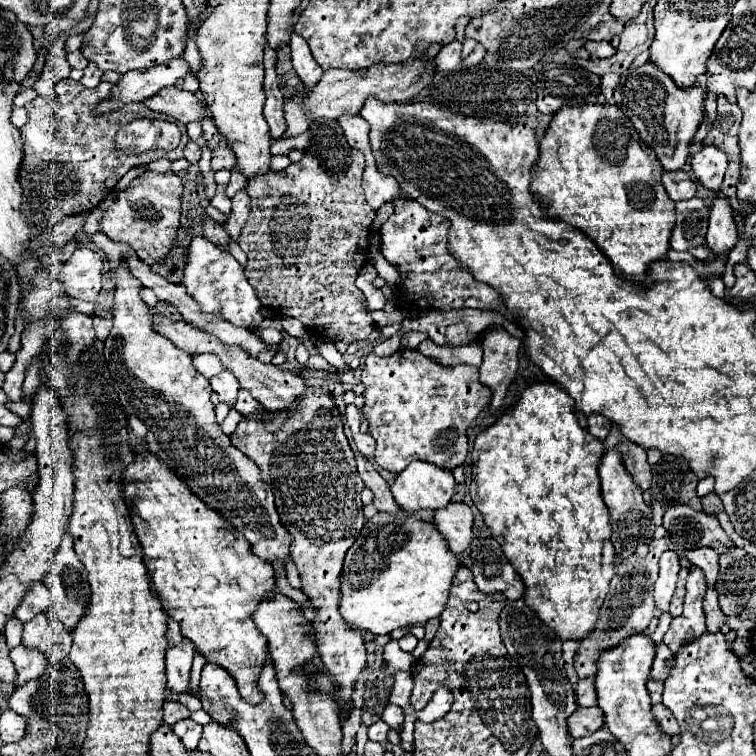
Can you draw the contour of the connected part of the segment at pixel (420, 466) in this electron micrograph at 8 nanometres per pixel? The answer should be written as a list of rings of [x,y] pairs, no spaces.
[[[412,461],[402,473],[396,475],[390,489],[396,503],[404,511],[434,511],[448,505],[454,495],[456,481],[450,469],[440,469],[428,461]]]

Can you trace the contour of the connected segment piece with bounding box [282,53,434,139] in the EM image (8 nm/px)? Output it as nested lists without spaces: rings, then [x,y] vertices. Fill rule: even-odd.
[[[416,53],[416,57],[408,59],[406,63],[398,65],[376,65],[362,71],[348,71],[348,69],[328,69],[322,79],[314,85],[314,89],[306,89],[304,93],[294,93],[292,97],[284,99],[284,119],[286,119],[286,131],[284,137],[294,137],[304,131],[308,131],[310,123],[316,119],[338,119],[344,113],[358,115],[364,107],[364,99],[376,97],[378,101],[394,101],[394,103],[406,103],[416,93],[420,93],[430,81],[432,81],[434,69],[426,63],[424,53]]]

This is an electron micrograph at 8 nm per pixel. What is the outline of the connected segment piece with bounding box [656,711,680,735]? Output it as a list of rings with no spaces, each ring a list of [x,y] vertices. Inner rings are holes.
[[[666,711],[666,717],[664,719],[656,719],[656,723],[658,723],[658,727],[664,731],[664,733],[668,733],[668,735],[678,735],[680,733],[680,725],[676,723],[676,719]]]

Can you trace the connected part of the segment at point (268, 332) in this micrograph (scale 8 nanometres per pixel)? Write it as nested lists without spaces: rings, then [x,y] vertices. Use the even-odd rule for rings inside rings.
[[[266,327],[266,329],[258,329],[256,331],[266,343],[282,343],[282,331],[276,329],[276,327]]]

